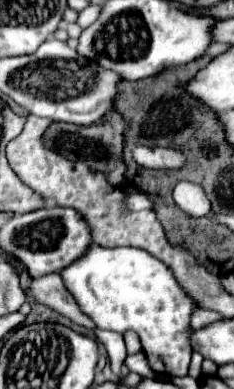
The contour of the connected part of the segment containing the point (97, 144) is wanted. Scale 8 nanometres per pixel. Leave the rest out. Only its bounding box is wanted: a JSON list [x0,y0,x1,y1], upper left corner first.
[44,109,126,187]

